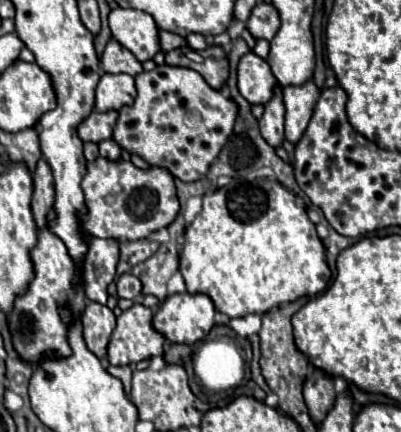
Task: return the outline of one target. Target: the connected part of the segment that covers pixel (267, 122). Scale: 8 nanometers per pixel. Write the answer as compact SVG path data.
M274 90L274 98L264 106L264 116L260 120L262 138L272 146L278 148L284 142L284 104L282 104L282 90Z

